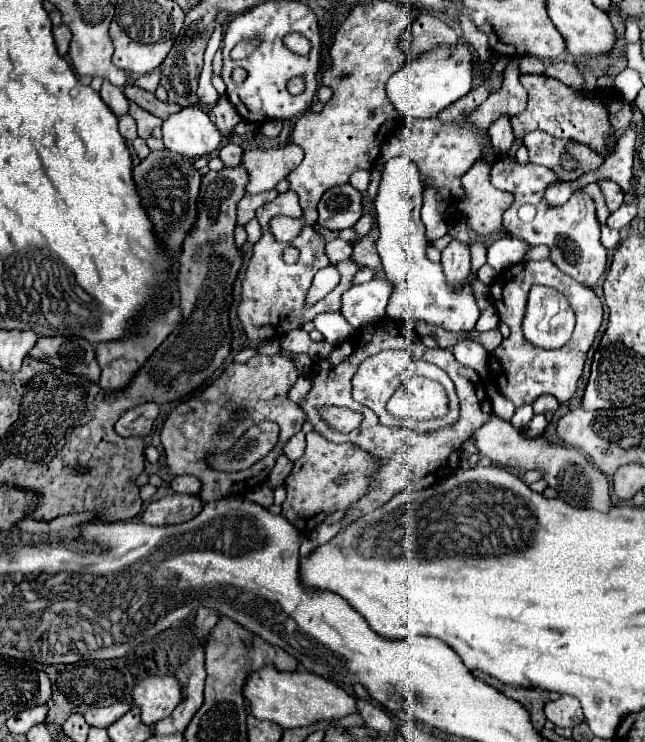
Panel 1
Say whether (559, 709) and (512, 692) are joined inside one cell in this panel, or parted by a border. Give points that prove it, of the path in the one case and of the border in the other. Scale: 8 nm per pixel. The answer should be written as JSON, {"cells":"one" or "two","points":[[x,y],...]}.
{"cells":"two","points":[[547,720],[546,715],[544,714],[544,706],[546,706],[548,702],[557,700],[559,698],[559,695]]}

